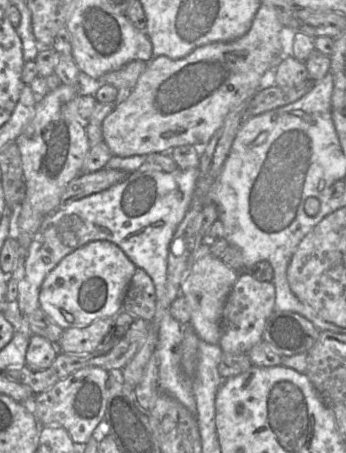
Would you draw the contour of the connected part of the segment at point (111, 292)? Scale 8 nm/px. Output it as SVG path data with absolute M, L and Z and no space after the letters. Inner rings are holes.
M106 240L91 241L66 255L47 274L39 292L39 307L63 330L86 327L103 317L115 317L123 309L123 299L136 268L117 245Z

